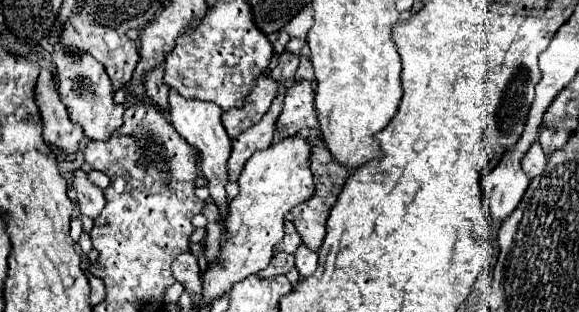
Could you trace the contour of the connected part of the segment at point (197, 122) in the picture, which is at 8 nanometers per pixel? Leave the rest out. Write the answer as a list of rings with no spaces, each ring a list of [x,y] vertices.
[[[169,91],[169,121],[173,123],[173,127],[177,129],[177,133],[181,137],[185,137],[185,141],[189,145],[193,145],[197,151],[201,151],[201,173],[207,177],[207,187],[211,191],[211,199],[215,203],[219,203],[221,209],[221,221],[225,217],[225,209],[227,209],[227,197],[225,197],[225,183],[227,183],[227,159],[231,153],[231,139],[221,123],[221,115],[223,109],[217,107],[215,103],[209,101],[199,101],[199,99],[185,99],[183,95],[179,95],[177,91]]]

